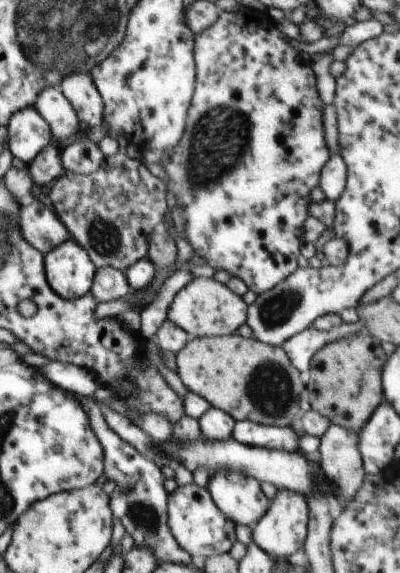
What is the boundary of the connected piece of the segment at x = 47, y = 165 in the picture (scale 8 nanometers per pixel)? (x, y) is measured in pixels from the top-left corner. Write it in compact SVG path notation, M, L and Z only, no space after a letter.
M54 141L38 153L28 168L32 181L38 186L49 185L67 173L64 165L62 165L61 149Z

